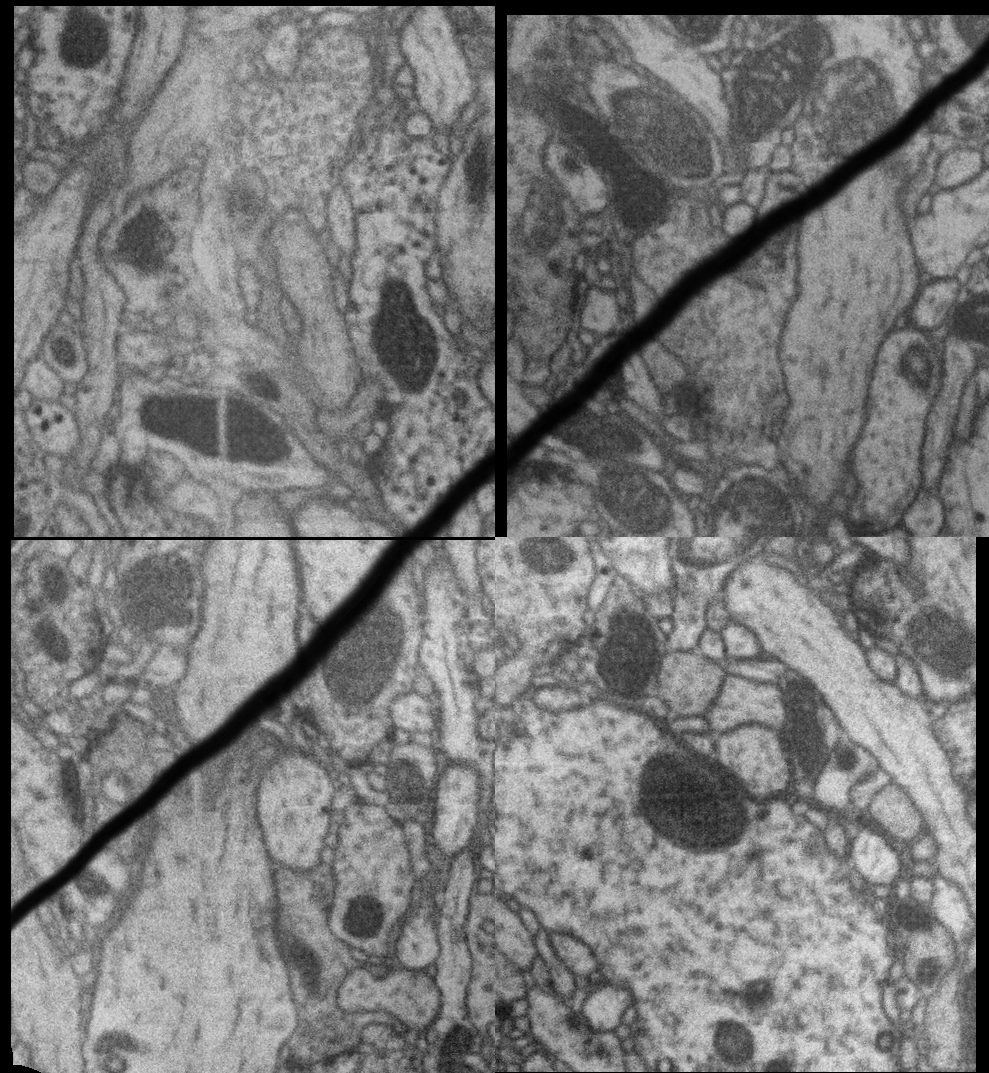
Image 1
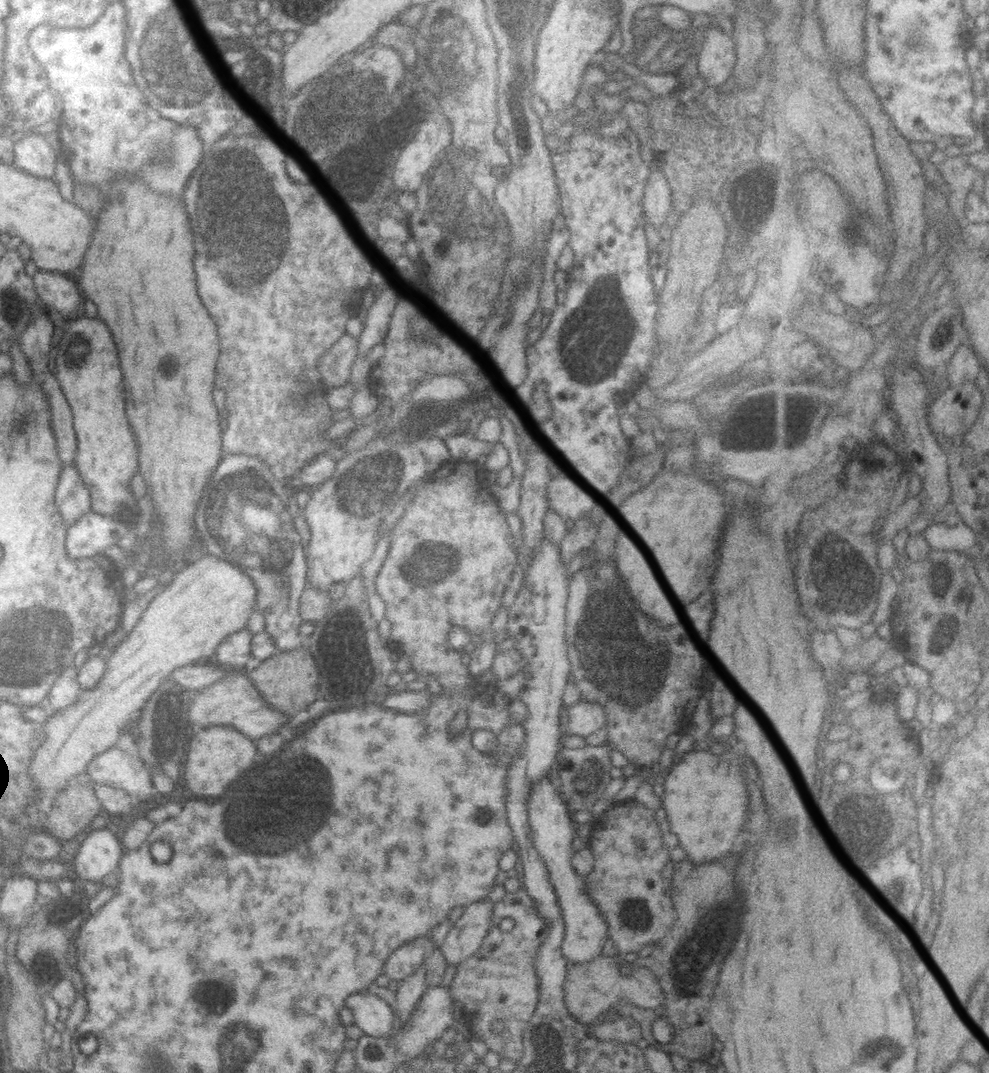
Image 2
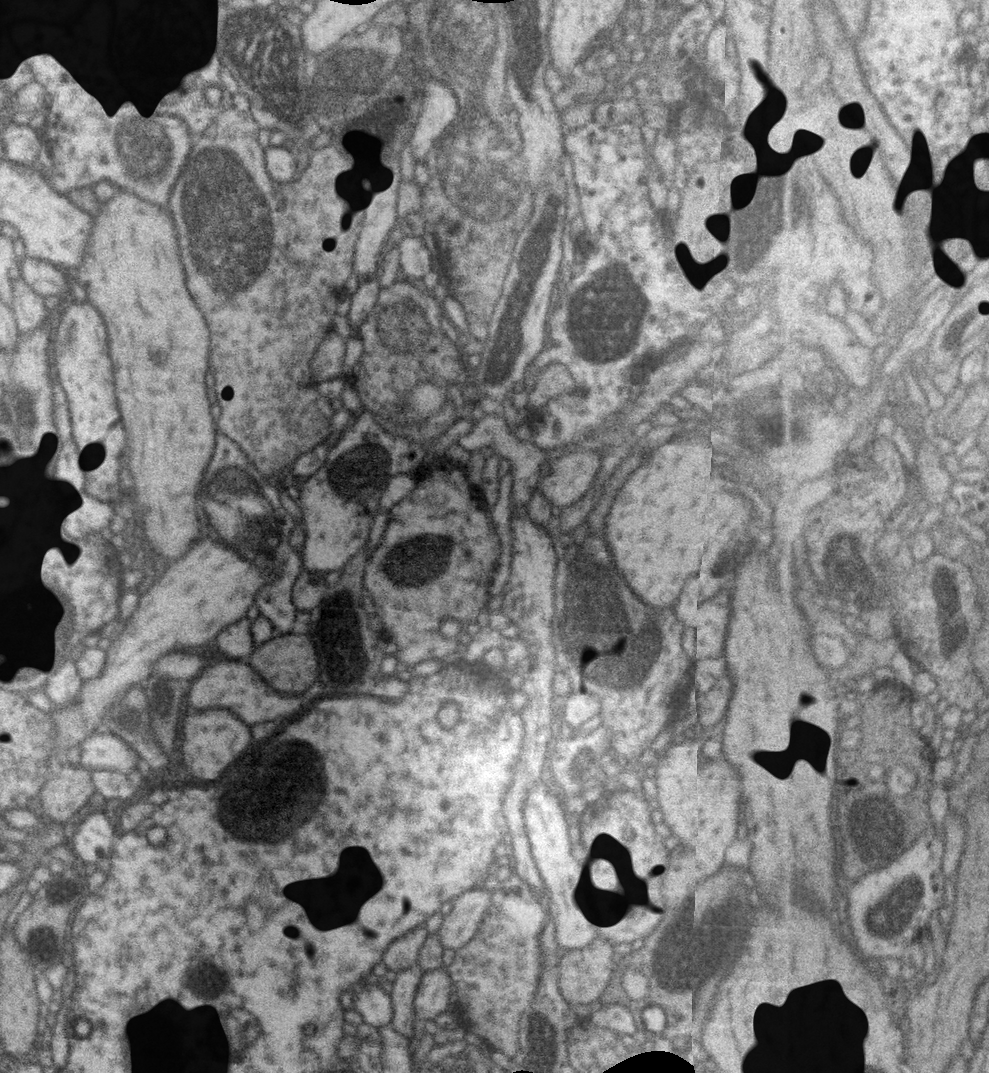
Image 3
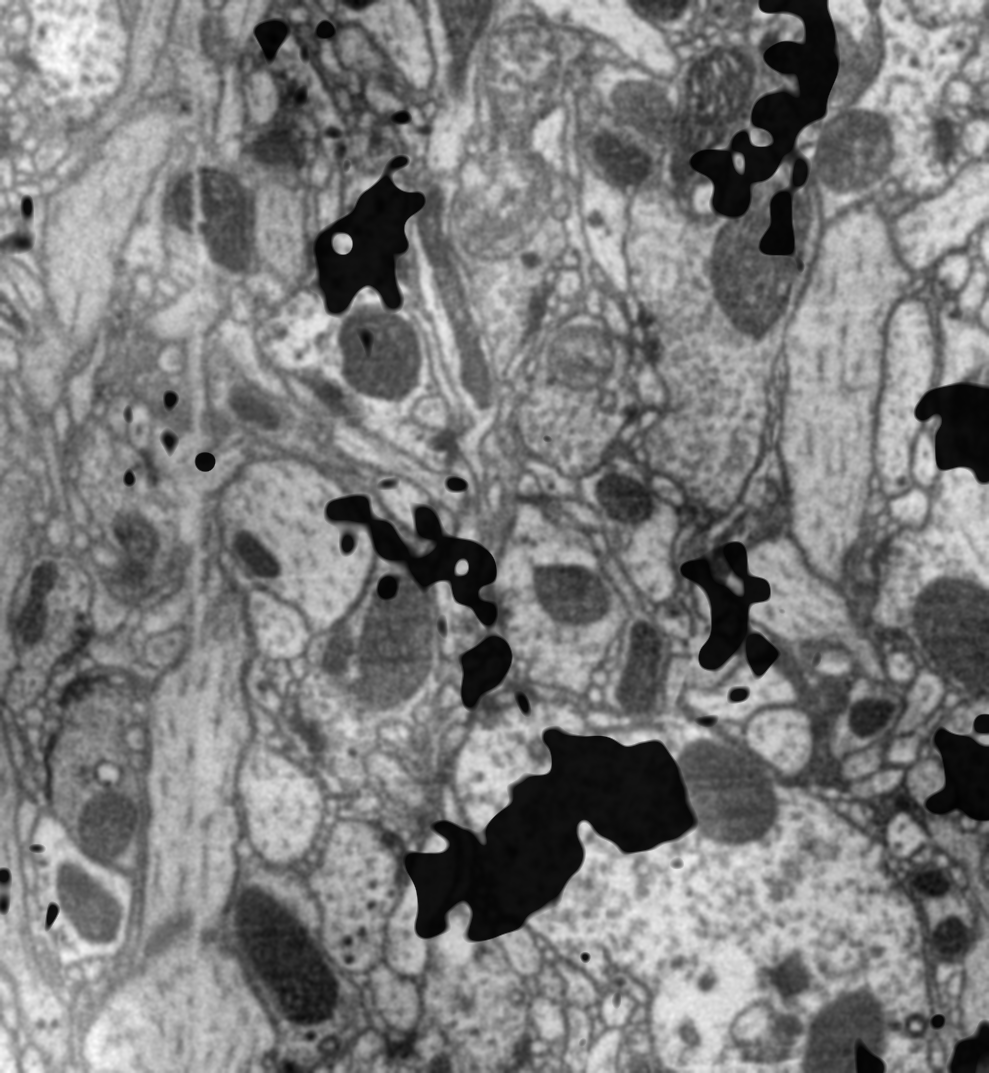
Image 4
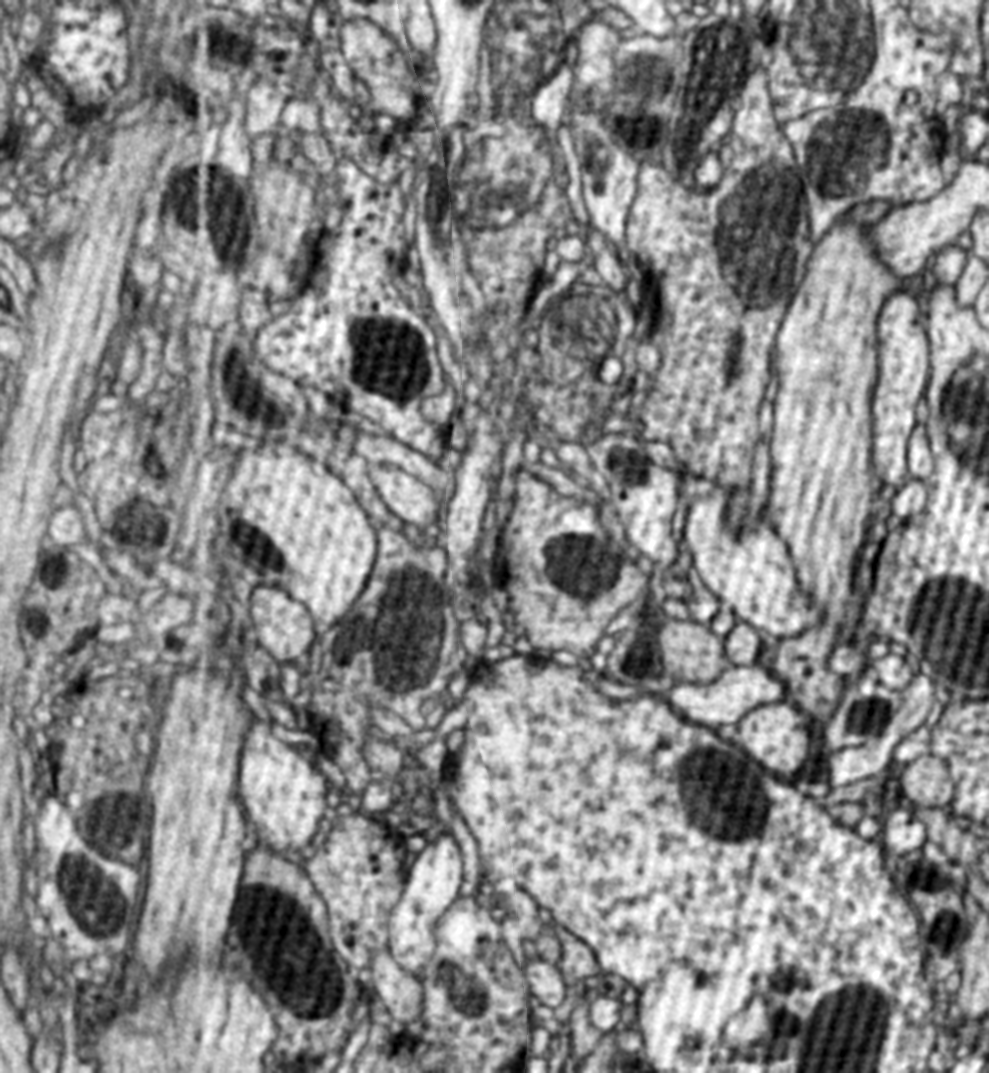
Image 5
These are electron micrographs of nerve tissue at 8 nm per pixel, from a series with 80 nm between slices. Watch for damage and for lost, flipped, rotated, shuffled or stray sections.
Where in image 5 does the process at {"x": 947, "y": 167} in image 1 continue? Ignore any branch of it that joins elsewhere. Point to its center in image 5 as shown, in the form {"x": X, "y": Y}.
{"x": 975, "y": 131}

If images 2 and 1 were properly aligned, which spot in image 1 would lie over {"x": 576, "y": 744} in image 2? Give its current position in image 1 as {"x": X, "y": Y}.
{"x": 418, "y": 738}

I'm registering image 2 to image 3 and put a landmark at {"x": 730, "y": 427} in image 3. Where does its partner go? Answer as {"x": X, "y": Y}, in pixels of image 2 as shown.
{"x": 722, "y": 417}

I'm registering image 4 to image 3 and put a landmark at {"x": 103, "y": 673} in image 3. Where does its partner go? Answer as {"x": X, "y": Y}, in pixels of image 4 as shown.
{"x": 890, "y": 673}

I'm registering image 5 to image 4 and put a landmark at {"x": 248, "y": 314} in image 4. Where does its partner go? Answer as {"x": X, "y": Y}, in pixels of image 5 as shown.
{"x": 254, "y": 313}

